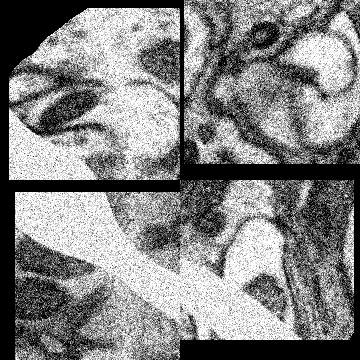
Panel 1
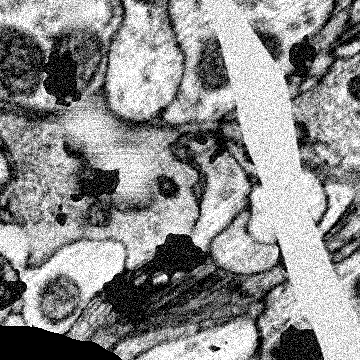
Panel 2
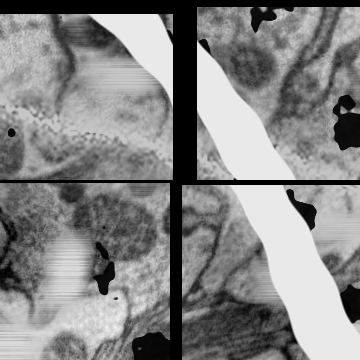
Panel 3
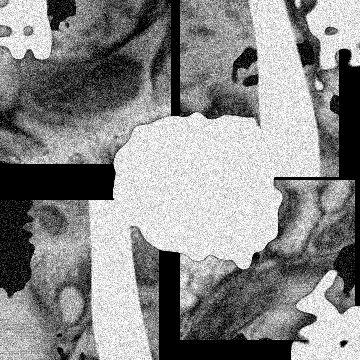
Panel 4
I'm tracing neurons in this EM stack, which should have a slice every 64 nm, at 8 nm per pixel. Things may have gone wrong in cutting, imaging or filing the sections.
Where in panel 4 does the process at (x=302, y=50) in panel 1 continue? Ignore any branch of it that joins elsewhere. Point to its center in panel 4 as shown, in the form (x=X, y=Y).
(x=338, y=189)

